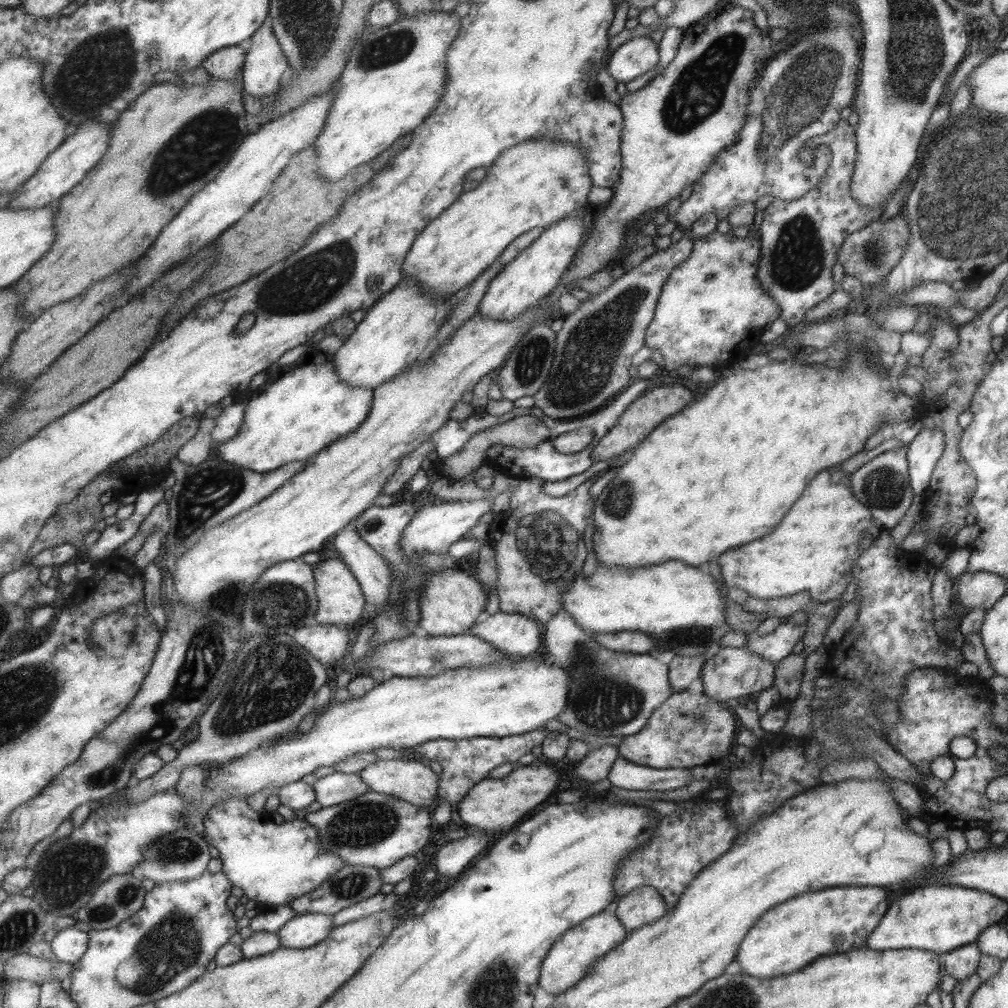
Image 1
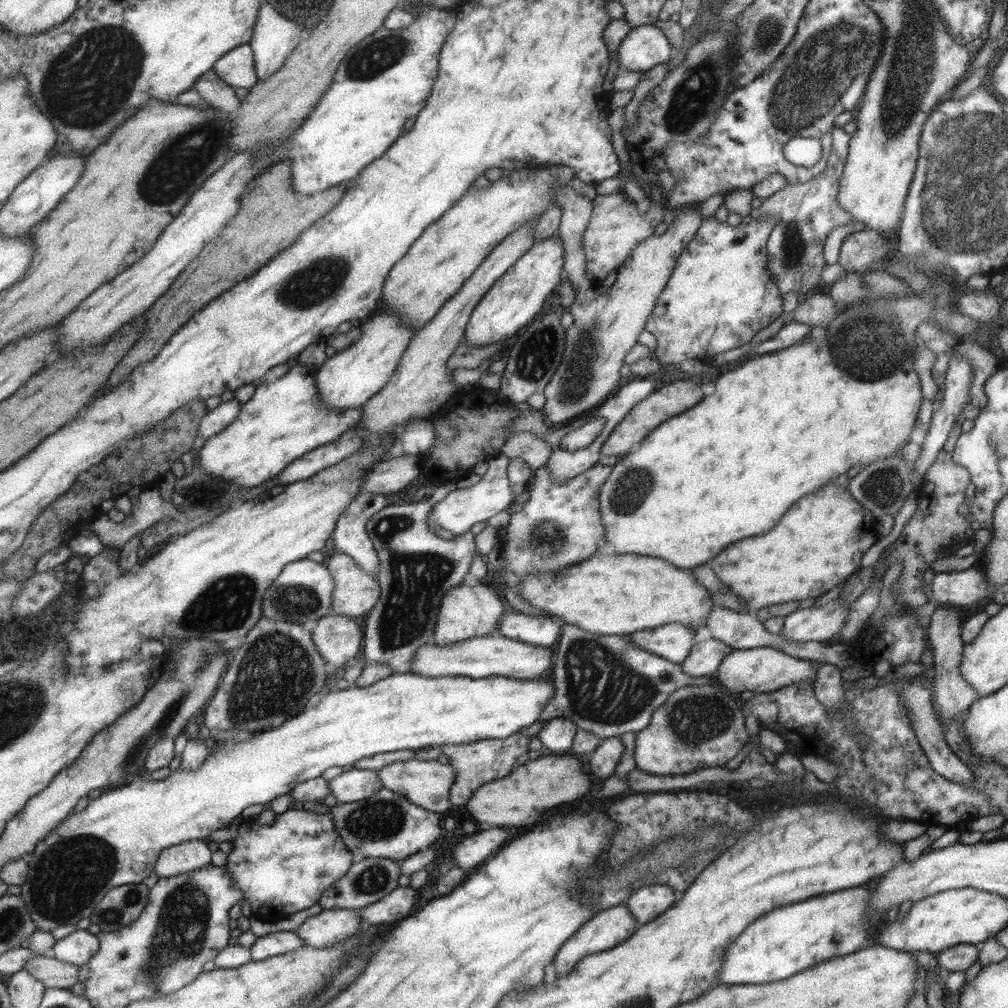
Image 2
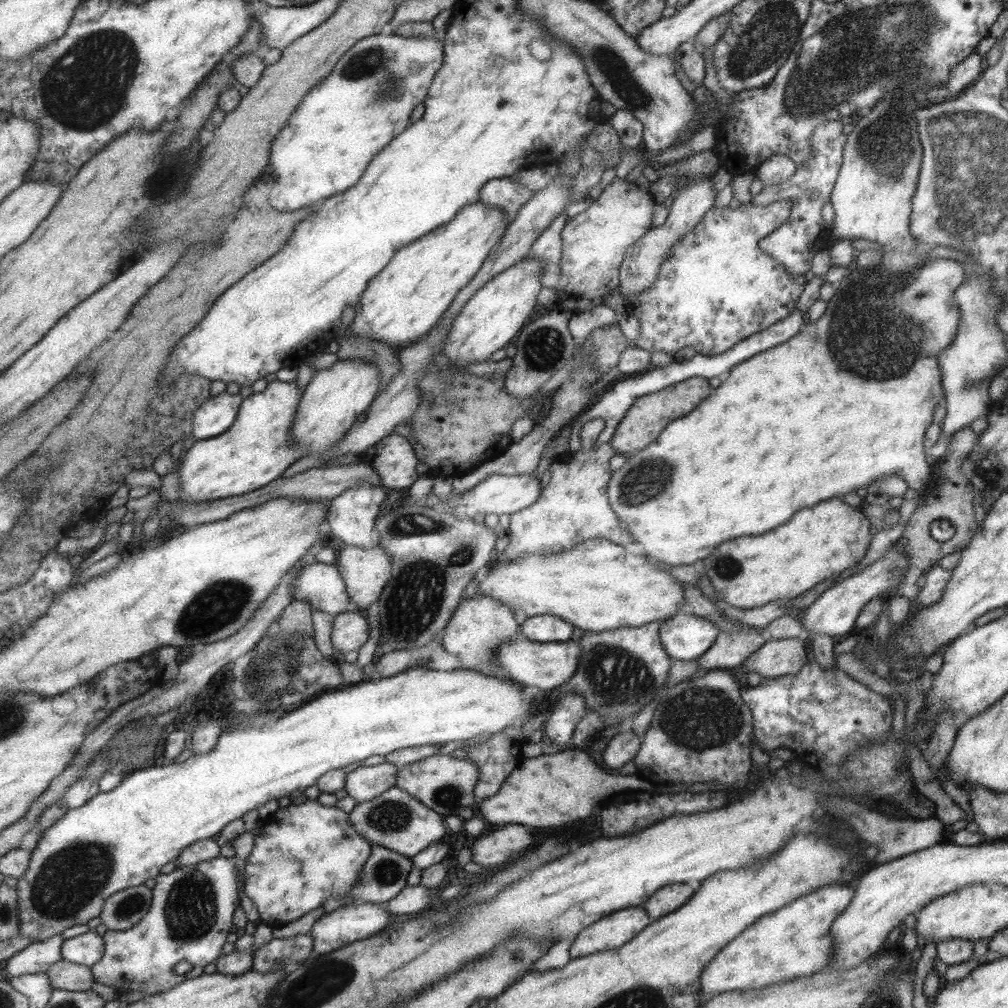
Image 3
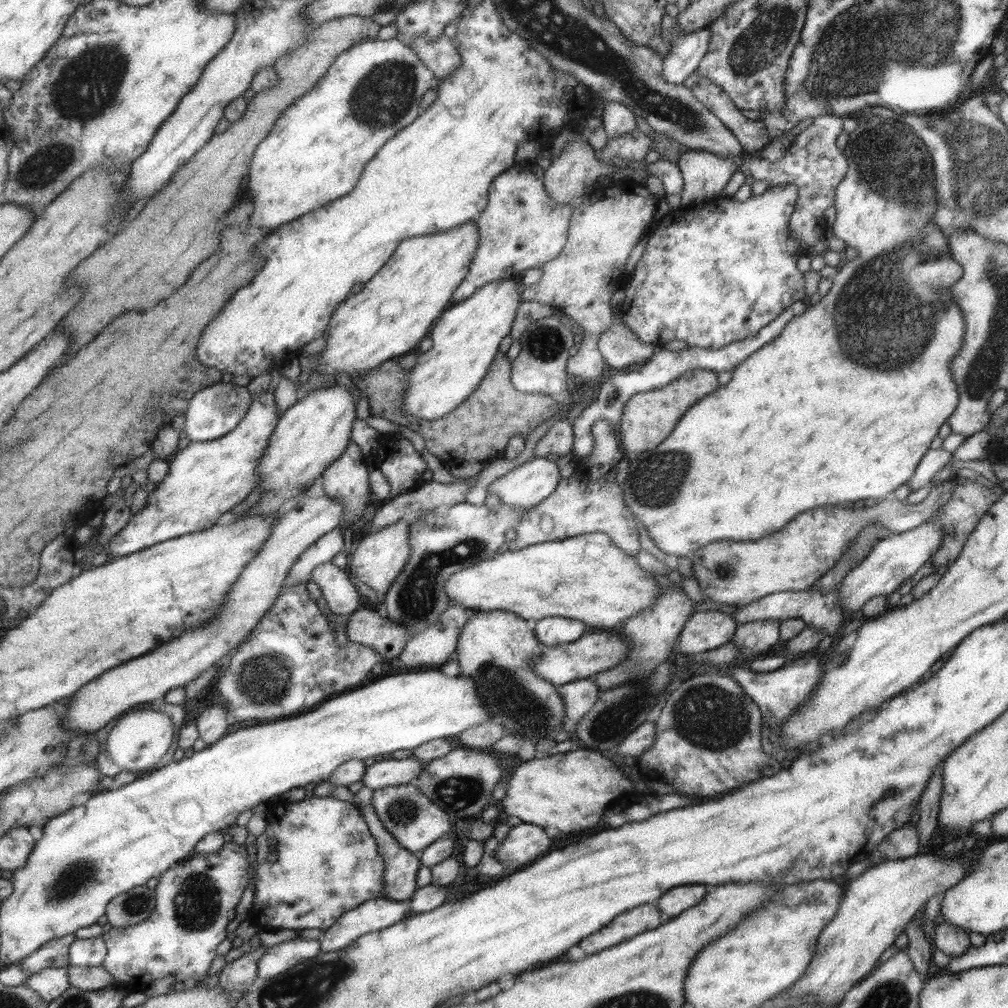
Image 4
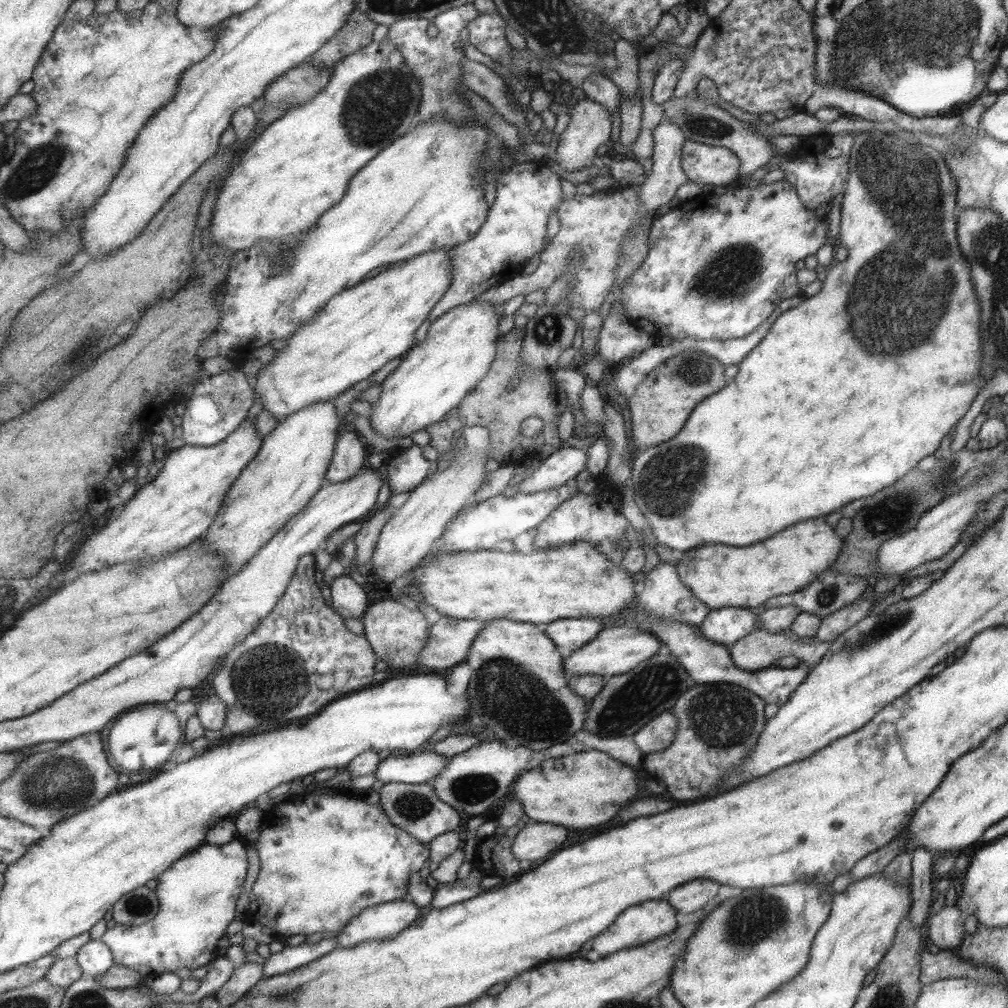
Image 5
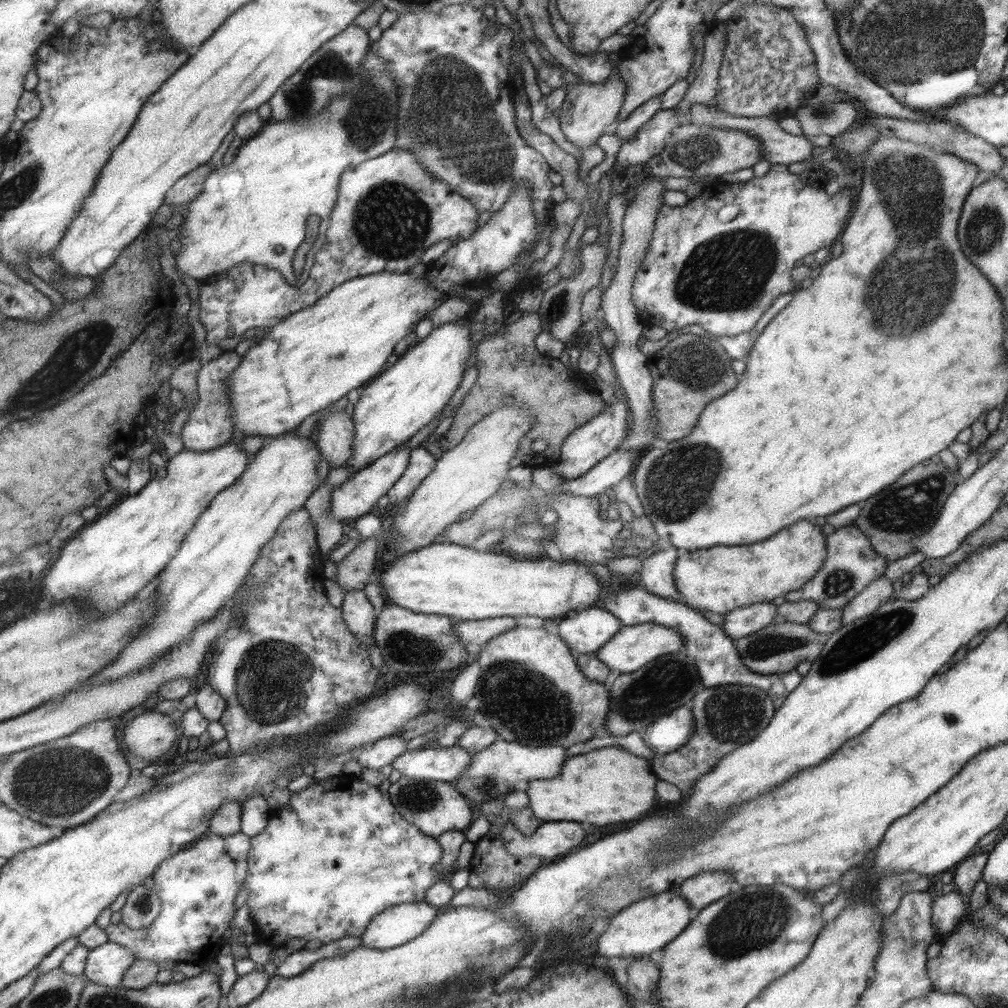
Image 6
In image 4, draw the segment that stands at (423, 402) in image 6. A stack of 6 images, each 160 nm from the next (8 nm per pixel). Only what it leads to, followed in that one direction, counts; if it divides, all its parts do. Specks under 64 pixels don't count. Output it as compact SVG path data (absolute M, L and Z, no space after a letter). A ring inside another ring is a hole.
M519 276L500 278L477 288L471 296L461 302L450 304L430 328L430 342L418 348L417 363L411 367L407 388L404 392L403 410L411 416L433 420L453 413L456 406L475 390L479 381L485 376L495 355L498 353L499 342L509 334L513 318L522 301L517 290Z

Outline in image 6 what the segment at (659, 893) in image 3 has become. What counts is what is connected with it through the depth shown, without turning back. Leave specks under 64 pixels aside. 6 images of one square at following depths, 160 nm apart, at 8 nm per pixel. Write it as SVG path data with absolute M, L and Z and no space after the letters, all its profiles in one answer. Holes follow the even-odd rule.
M713 870L686 879L676 890L690 904L690 908L700 911L705 905L727 896L733 882L732 876L727 876L724 870Z

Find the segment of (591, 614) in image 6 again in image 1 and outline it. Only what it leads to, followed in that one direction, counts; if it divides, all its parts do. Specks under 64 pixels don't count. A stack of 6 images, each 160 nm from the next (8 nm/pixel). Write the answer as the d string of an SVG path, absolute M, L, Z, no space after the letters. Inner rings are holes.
M496 612L483 615L467 633L489 643L501 654L527 658L542 641L541 624L522 614Z

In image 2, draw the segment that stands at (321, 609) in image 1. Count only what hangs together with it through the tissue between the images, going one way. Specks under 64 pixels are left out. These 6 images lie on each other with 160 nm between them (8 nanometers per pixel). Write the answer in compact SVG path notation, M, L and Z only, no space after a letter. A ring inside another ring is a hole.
M335 552L324 562L327 564L327 573L333 579L329 613L353 618L367 614L379 596L375 576L363 573L343 553Z

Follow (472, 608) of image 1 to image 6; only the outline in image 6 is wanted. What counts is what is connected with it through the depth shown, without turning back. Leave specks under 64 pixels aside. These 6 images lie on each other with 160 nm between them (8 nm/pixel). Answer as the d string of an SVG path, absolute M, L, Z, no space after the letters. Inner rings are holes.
M525 626L509 628L481 646L476 663L480 673L472 694L479 701L477 711L491 722L489 726L503 740L533 748L561 746L566 749L576 742L585 743L591 739L596 727L604 728L604 714L609 706L608 690L601 682L589 680L582 675L574 661L573 652L559 635L549 634L541 627L532 630Z

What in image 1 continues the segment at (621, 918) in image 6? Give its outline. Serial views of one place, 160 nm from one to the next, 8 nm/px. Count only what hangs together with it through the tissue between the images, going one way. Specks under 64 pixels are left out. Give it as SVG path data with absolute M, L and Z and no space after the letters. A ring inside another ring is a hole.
M605 909L599 914L582 920L577 926L558 936L558 939L548 948L548 954L543 957L540 964L538 986L553 996L559 995L559 992L565 992L567 988L579 983L579 980L589 973L591 965L596 960L613 950L628 935L619 919L607 913Z

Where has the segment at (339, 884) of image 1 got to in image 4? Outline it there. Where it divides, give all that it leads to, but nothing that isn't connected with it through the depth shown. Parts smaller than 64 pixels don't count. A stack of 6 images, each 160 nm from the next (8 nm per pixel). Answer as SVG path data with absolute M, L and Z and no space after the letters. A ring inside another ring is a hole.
M361 787L357 792L351 793L351 800L349 802L360 810L364 821L368 826L370 835L374 838L377 854L382 858L383 874L382 874L382 898L389 900L407 901L408 898L416 891L415 873L419 868L420 860L418 854L405 850L396 840L387 832L387 829L380 824L379 819L374 815L372 806L370 805L370 798L373 790L370 788Z

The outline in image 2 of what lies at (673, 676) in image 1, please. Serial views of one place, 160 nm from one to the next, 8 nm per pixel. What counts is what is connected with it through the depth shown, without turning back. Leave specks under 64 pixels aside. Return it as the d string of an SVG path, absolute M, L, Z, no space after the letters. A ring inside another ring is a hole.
M713 638L690 646L688 655L678 664L689 676L707 676L717 670L719 661L731 650L730 646Z

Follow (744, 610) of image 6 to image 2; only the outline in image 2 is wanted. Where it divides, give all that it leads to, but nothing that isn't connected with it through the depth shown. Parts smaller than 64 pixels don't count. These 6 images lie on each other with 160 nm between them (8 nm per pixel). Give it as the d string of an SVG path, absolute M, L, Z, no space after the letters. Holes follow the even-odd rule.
M672 623L625 634L637 648L679 664L688 655L695 633L689 627Z

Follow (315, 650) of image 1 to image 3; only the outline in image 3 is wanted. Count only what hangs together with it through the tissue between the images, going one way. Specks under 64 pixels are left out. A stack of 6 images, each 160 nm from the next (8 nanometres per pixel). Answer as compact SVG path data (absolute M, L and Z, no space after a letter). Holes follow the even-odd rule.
M348 609L333 616L331 622L331 646L336 652L349 652L367 641L368 623L359 610Z

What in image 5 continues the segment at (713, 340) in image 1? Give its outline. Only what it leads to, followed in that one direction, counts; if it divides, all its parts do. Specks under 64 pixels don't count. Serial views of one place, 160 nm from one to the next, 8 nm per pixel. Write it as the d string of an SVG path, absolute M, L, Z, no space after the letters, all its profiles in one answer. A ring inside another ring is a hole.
M784 179L766 185L758 184L754 189L736 185L720 196L714 195L709 190L704 190L690 200L679 202L673 210L661 217L656 217L651 224L646 242L647 254L641 264L627 277L623 288L620 290L618 300L620 300L622 314L628 316L630 321L643 332L656 338L662 336L668 336L672 340L681 340L682 338L696 338L697 340L743 338L746 334L755 330L782 300L803 294L803 290L798 286L793 266L797 260L803 261L806 256L814 255L816 250L825 243L826 221L827 217L819 219L814 215L813 210L807 210L799 200L796 188Z

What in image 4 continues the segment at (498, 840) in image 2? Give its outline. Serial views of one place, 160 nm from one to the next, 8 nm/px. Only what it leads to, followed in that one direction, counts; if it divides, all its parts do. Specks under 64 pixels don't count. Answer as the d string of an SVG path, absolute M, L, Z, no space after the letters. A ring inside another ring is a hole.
M516 824L507 831L507 836L498 841L494 849L494 858L505 866L506 870L519 868L537 856L541 856L551 840L545 836L543 828L533 824Z

